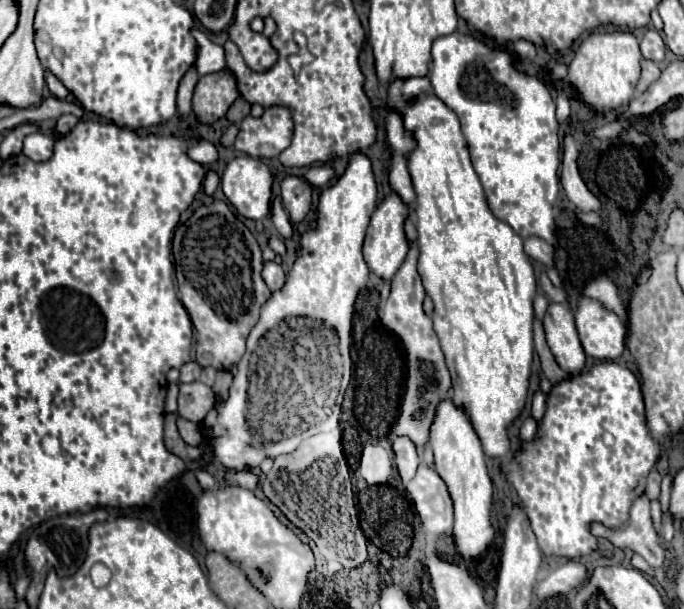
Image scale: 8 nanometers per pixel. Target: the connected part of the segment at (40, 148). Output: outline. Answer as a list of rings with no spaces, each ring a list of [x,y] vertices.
[[[35,132],[35,134],[25,136],[23,154],[35,162],[47,162],[53,156],[53,144],[55,140],[51,136]]]

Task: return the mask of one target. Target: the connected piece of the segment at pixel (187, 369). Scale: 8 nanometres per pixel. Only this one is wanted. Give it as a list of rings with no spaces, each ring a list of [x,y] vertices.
[[[187,362],[181,366],[181,382],[195,382],[199,380],[201,366],[197,362]]]

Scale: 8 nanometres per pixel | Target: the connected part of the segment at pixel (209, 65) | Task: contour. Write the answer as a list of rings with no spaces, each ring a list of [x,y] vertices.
[[[193,26],[193,38],[199,42],[199,54],[197,54],[197,72],[199,76],[211,74],[211,72],[221,72],[227,64],[225,64],[225,50],[217,44],[213,44],[205,32],[201,30],[201,26]]]

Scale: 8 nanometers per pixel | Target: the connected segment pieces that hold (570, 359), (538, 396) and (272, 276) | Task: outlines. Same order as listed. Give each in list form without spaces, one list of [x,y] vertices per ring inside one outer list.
[[[549,302],[543,326],[547,334],[547,344],[555,354],[559,366],[569,374],[581,372],[585,366],[585,352],[577,336],[571,308],[567,304]]]
[[[537,390],[535,394],[533,394],[533,402],[531,402],[531,416],[535,418],[535,422],[539,424],[541,422],[541,418],[545,416],[545,410],[547,410],[547,396],[541,392],[541,390]]]
[[[265,262],[261,274],[263,274],[263,280],[269,286],[269,290],[279,290],[285,284],[285,272],[277,262]]]

